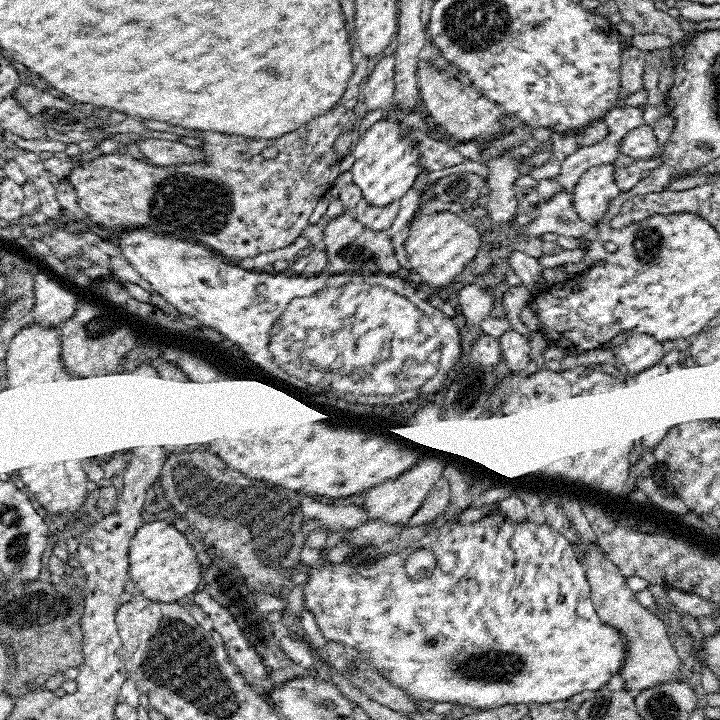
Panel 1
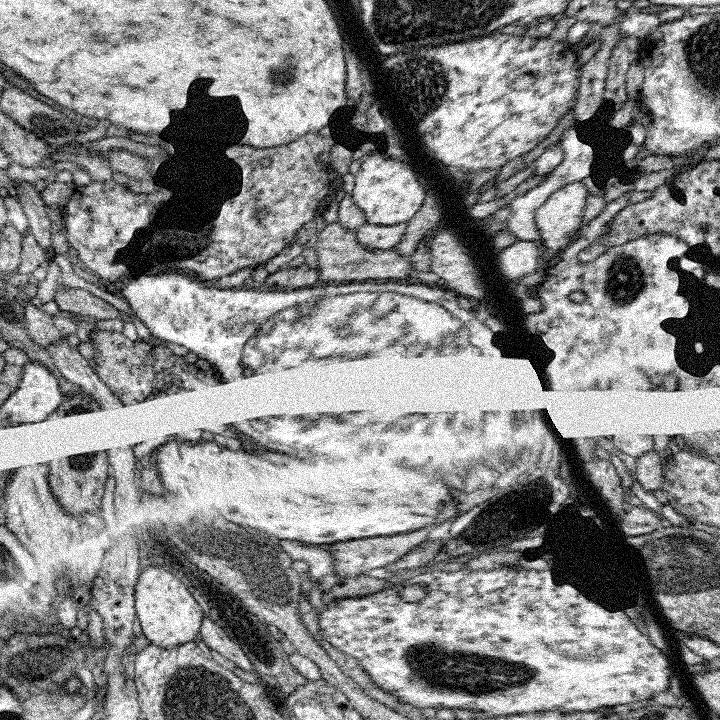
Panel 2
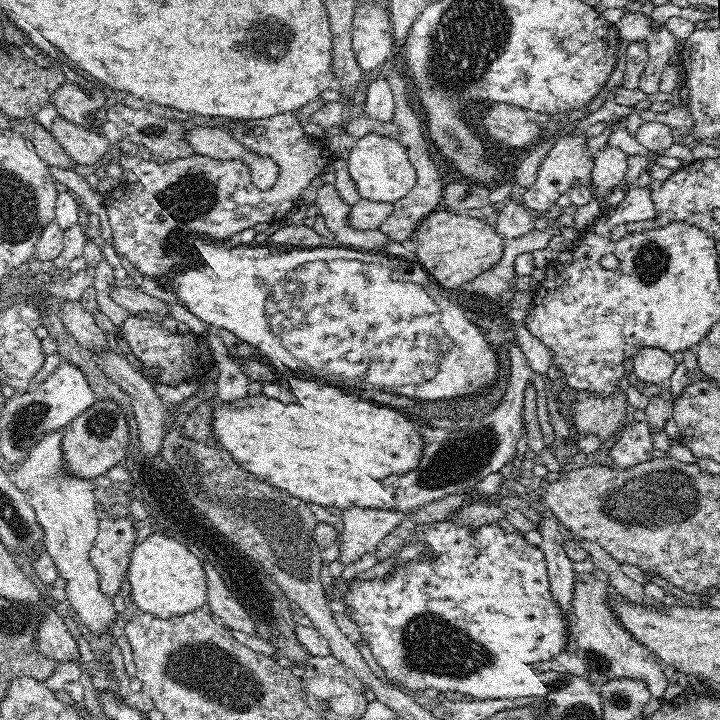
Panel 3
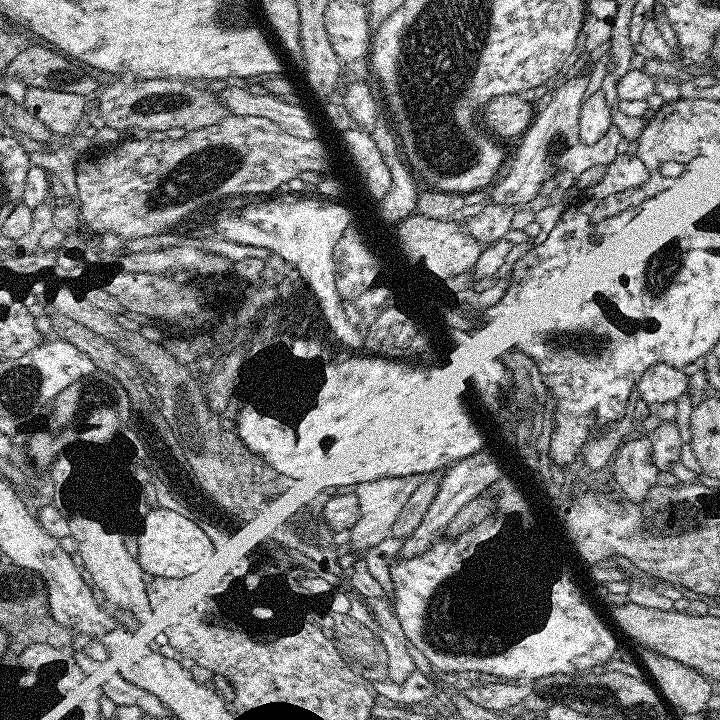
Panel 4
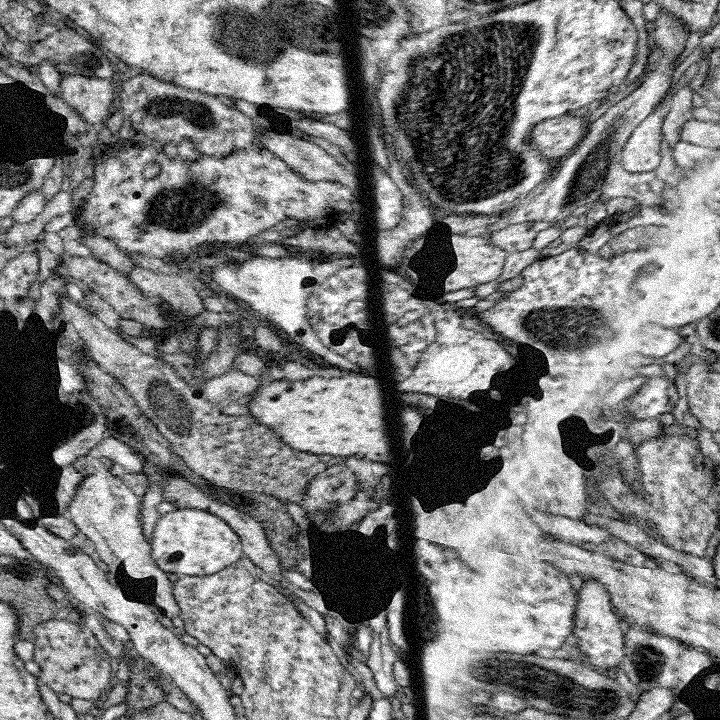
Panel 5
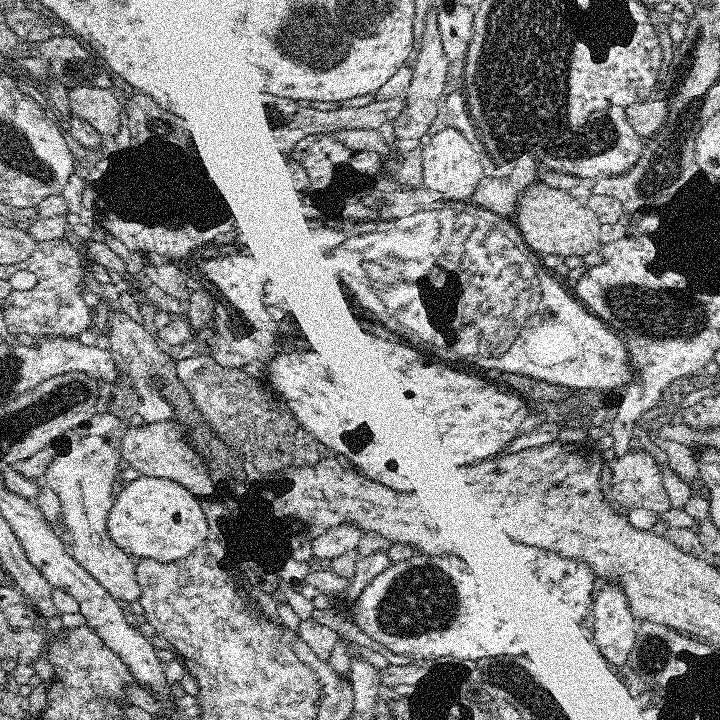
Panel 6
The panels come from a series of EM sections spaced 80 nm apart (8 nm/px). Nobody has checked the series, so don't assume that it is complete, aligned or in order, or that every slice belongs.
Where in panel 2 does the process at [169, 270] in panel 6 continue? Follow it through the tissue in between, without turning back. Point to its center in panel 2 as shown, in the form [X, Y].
[81, 302]

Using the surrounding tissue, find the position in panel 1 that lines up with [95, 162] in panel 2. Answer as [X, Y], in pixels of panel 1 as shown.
[102, 144]

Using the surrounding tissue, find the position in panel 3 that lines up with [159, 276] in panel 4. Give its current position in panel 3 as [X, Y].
[156, 326]

